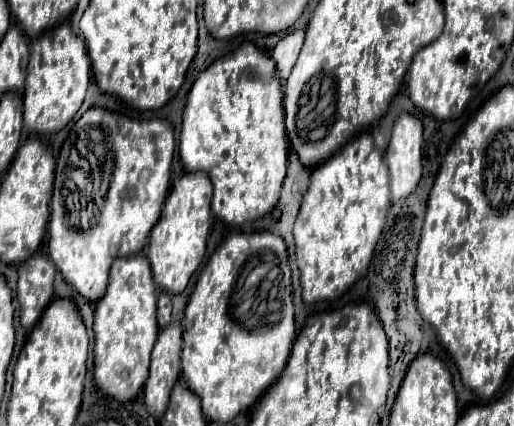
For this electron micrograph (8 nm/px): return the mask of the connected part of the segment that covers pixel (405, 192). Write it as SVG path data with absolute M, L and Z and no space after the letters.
M402 113L394 123L390 145L384 155L390 169L392 201L400 201L416 191L422 179L422 143L424 127L420 119L410 113Z

